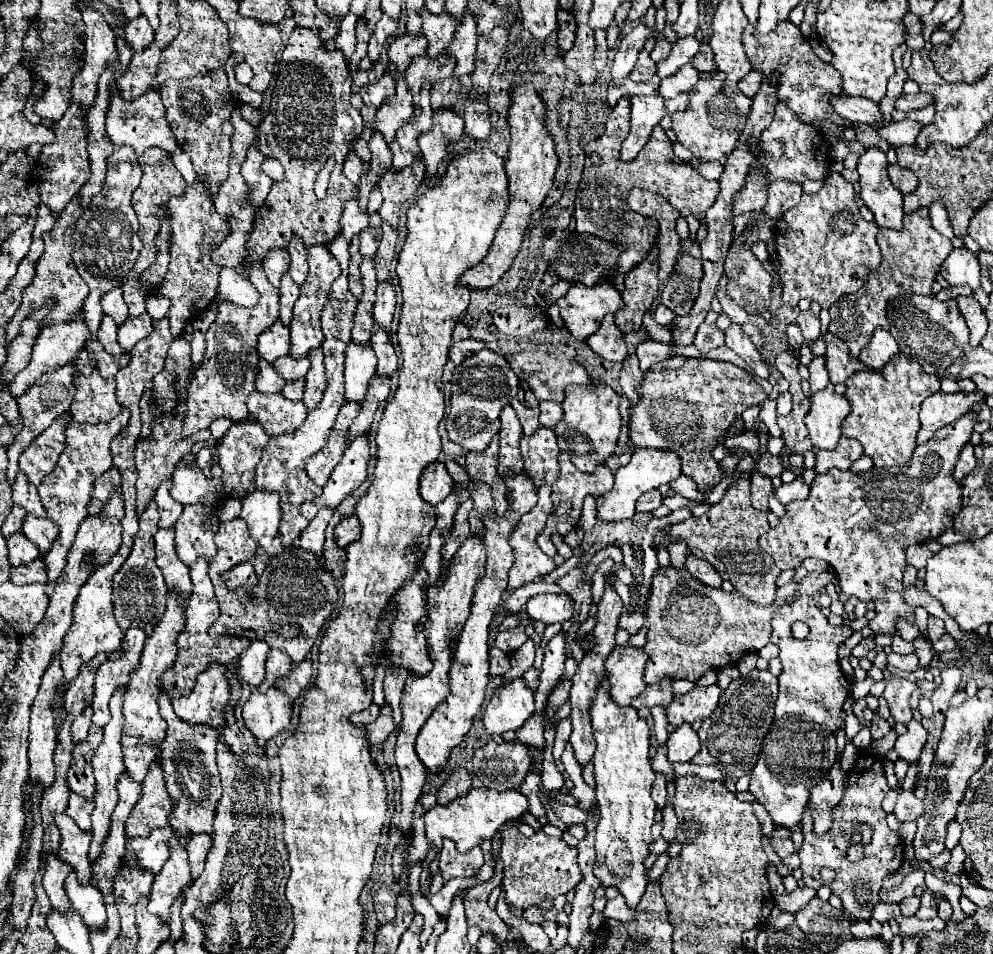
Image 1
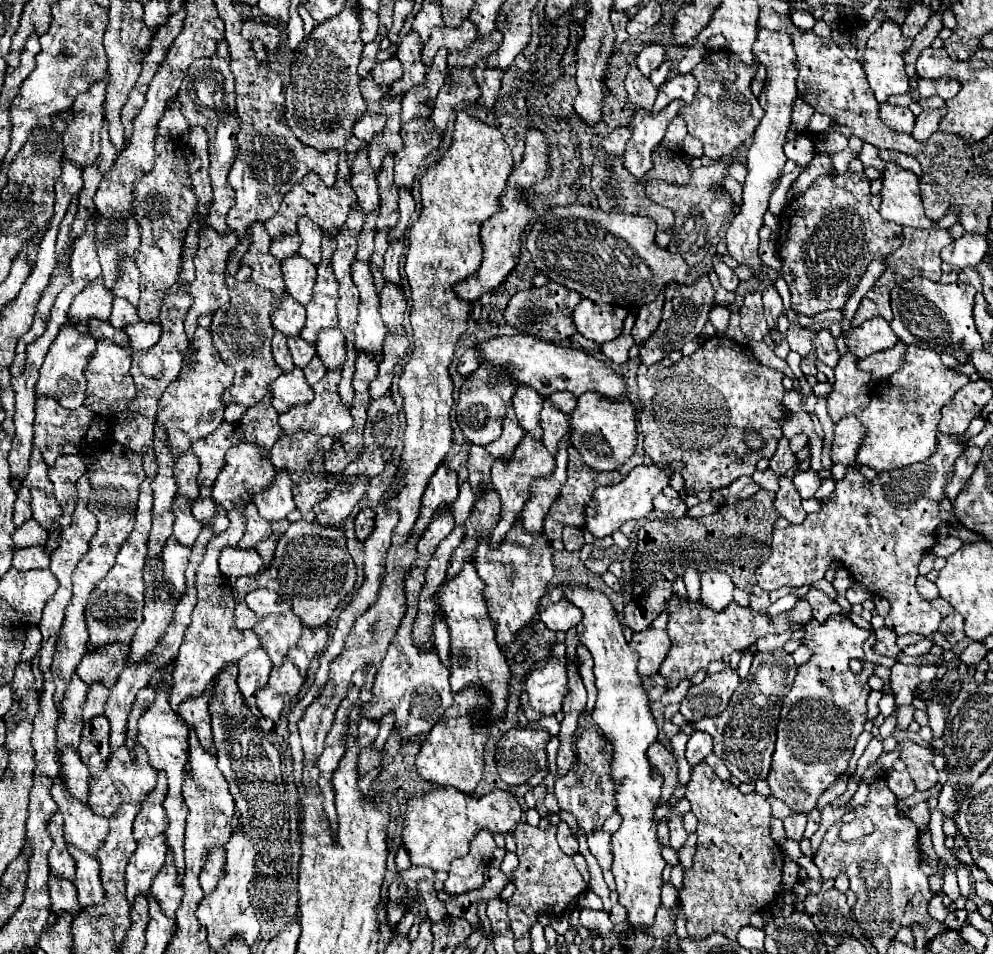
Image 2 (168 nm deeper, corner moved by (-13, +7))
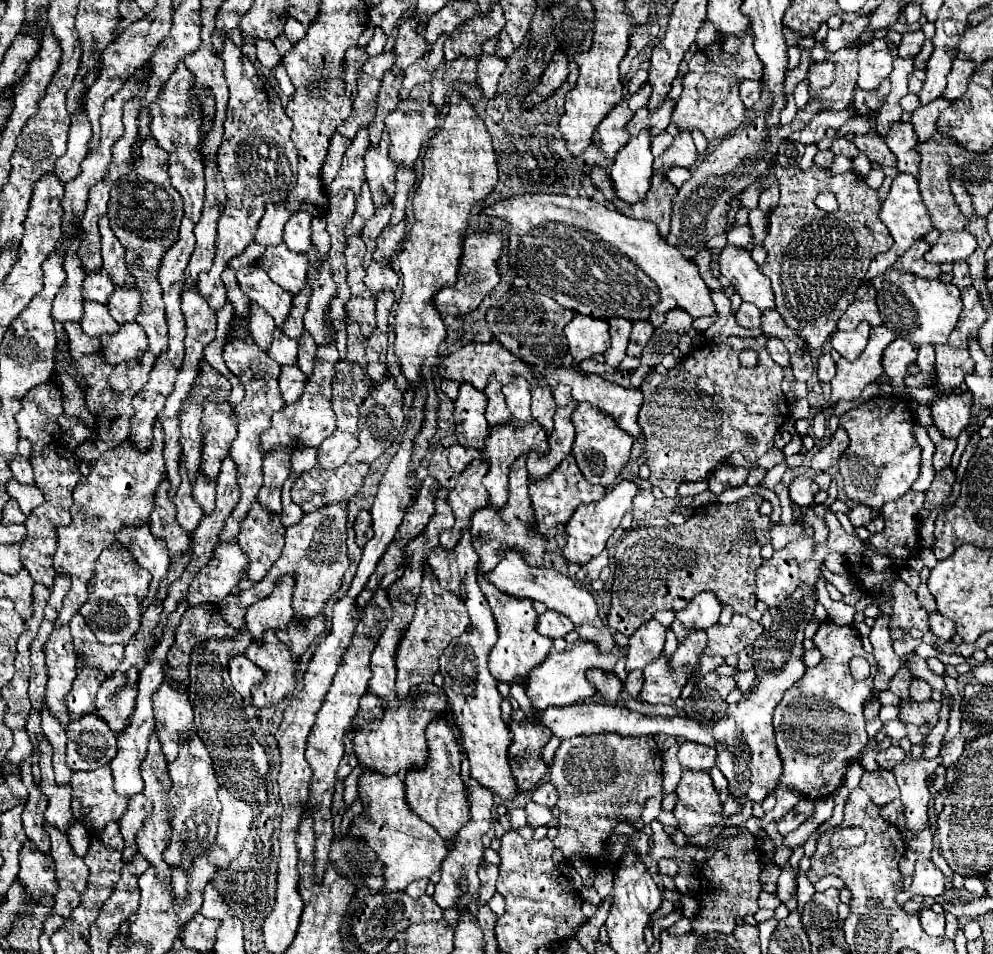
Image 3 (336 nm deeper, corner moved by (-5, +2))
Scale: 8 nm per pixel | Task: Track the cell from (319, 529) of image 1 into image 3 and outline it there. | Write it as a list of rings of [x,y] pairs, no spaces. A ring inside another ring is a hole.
[[[360,462],[356,466],[342,464],[336,470],[324,470],[316,464],[312,470],[306,470],[292,484],[292,500],[304,510],[312,512],[320,506],[332,502],[350,500],[356,490],[362,486],[364,476],[368,474],[368,464]]]

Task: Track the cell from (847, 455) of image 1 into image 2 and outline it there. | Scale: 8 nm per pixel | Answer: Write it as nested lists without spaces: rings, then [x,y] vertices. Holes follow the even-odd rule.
[[[848,415],[834,427],[834,443],[832,443],[832,461],[842,465],[856,463],[856,449],[860,449],[860,441],[864,441],[864,425]]]

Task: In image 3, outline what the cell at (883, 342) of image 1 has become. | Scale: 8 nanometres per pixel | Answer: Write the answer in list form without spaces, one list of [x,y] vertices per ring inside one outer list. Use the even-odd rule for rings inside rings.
[[[860,322],[858,328],[852,330],[852,332],[836,330],[830,336],[830,344],[832,344],[832,348],[836,352],[840,352],[844,358],[848,358],[852,362],[852,360],[856,360],[860,356],[860,352],[868,344],[868,336],[870,336],[870,324],[868,322]]]

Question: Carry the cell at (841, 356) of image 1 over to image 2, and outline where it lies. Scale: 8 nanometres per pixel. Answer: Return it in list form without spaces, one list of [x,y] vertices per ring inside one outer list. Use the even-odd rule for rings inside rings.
[[[902,341],[896,343],[896,347],[876,353],[874,357],[868,357],[868,361],[858,359],[858,369],[864,369],[866,373],[872,373],[872,377],[876,381],[890,377],[894,371],[898,371],[904,363],[904,353],[906,353],[906,345]]]

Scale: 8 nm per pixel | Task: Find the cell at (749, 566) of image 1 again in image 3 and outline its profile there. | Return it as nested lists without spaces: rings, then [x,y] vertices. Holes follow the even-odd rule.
[[[752,494],[752,496],[748,496],[748,498],[742,498],[742,500],[734,502],[734,504],[714,502],[714,504],[700,506],[700,508],[696,508],[696,512],[692,514],[692,518],[686,520],[682,526],[670,526],[670,524],[666,524],[666,526],[658,526],[658,528],[632,528],[632,530],[628,530],[628,532],[624,534],[624,538],[618,542],[616,554],[614,554],[614,558],[616,558],[616,572],[614,572],[614,586],[612,586],[612,604],[610,604],[610,612],[608,612],[608,628],[614,630],[614,632],[620,632],[620,634],[624,634],[624,636],[630,636],[632,632],[638,630],[640,624],[644,624],[648,618],[652,618],[656,612],[660,612],[660,610],[674,610],[674,612],[684,610],[684,606],[686,606],[696,594],[708,592],[708,590],[716,594],[716,598],[720,600],[722,606],[732,606],[734,614],[746,614],[746,612],[750,612],[750,610],[754,608],[754,604],[756,604],[756,568],[760,566],[762,556],[760,556],[760,546],[758,546],[758,542],[756,542],[756,540],[750,542],[750,538],[756,538],[756,536],[746,536],[746,538],[742,538],[742,540],[736,540],[736,536],[740,534],[740,530],[742,530],[744,524],[756,526],[756,532],[760,532],[760,530],[764,530],[764,528],[770,528],[770,518],[768,518],[768,516],[762,516],[762,514],[758,512],[760,504],[762,504],[762,496],[760,496],[760,494]]]

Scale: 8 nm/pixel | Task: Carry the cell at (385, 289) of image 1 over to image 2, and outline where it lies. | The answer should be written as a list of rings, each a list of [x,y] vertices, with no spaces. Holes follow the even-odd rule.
[[[392,243],[384,257],[384,279],[394,285],[400,285],[400,257],[402,257],[402,245]]]

